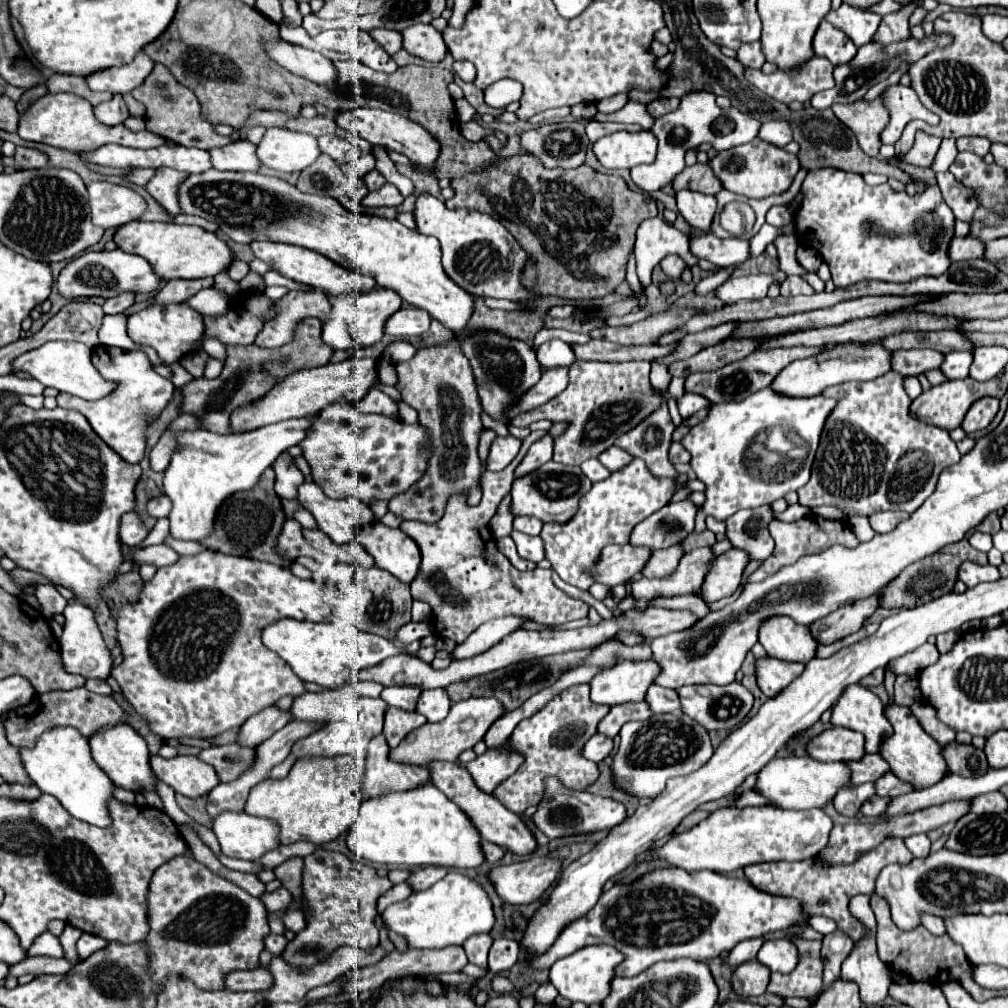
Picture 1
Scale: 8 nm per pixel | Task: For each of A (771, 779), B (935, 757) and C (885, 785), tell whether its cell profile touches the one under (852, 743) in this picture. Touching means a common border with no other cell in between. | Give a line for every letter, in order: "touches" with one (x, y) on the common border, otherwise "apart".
A: touches (825, 761)
B: apart
C: apart

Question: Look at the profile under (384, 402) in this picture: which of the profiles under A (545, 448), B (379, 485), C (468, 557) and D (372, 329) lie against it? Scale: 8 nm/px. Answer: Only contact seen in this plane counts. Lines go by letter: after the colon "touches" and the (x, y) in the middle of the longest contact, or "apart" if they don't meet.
A: apart
B: touches (375, 413)
C: apart
D: apart

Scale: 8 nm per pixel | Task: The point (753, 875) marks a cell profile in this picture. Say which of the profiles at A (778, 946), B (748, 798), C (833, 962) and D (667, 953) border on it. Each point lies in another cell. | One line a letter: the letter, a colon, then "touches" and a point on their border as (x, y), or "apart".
A: apart
B: apart
C: touches (846, 934)
D: touches (777, 895)

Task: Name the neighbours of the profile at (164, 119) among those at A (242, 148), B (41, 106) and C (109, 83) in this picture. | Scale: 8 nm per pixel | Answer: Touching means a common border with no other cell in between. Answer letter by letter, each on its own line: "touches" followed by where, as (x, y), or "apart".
A: touches (221, 145)
B: touches (155, 133)
C: touches (145, 79)

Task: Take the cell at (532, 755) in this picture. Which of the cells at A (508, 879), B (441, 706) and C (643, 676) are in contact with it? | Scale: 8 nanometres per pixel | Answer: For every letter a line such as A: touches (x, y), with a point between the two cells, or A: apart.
A: apart
B: apart
C: touches (595, 701)

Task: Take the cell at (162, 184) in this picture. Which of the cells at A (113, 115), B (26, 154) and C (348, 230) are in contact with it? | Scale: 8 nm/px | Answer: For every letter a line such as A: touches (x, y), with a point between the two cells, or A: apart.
A: apart
B: apart
C: touches (176, 194)

